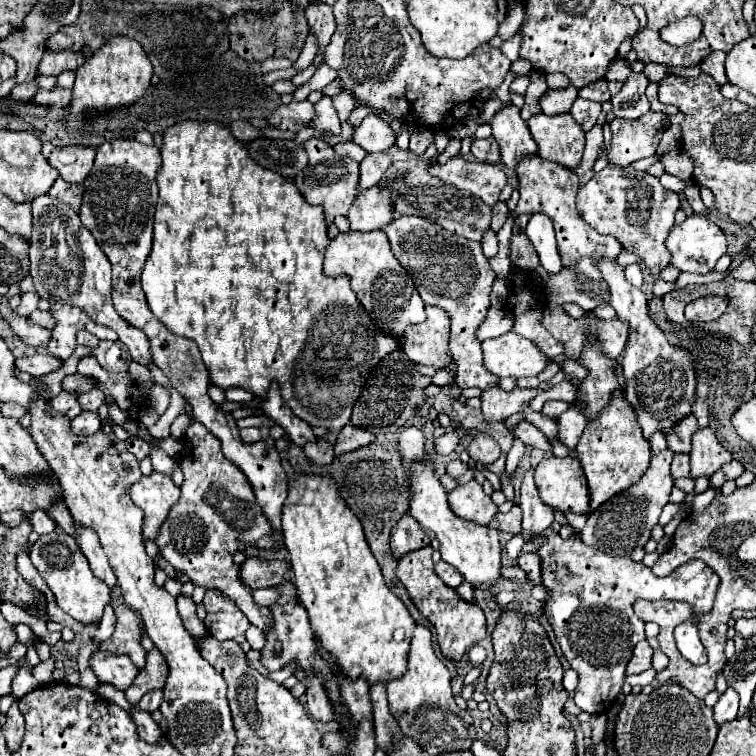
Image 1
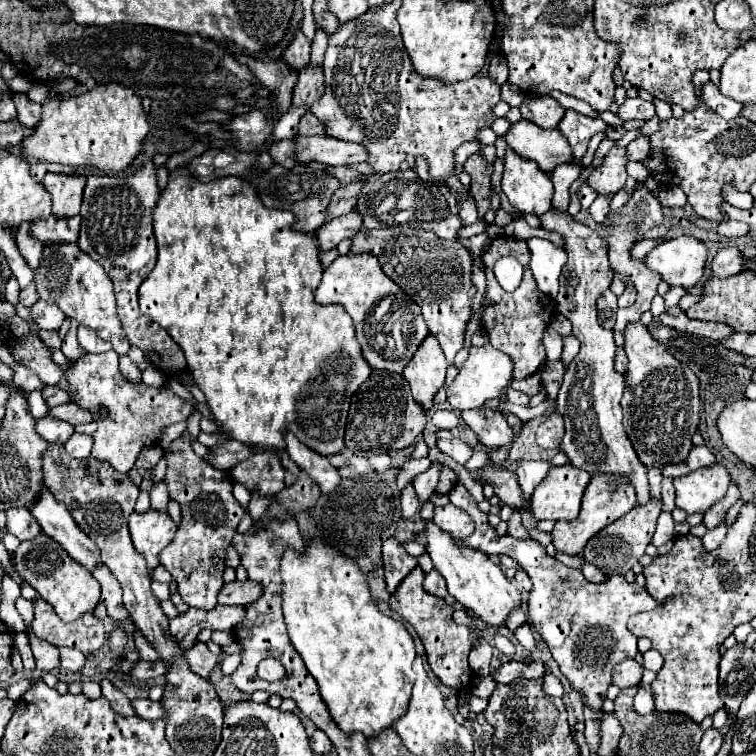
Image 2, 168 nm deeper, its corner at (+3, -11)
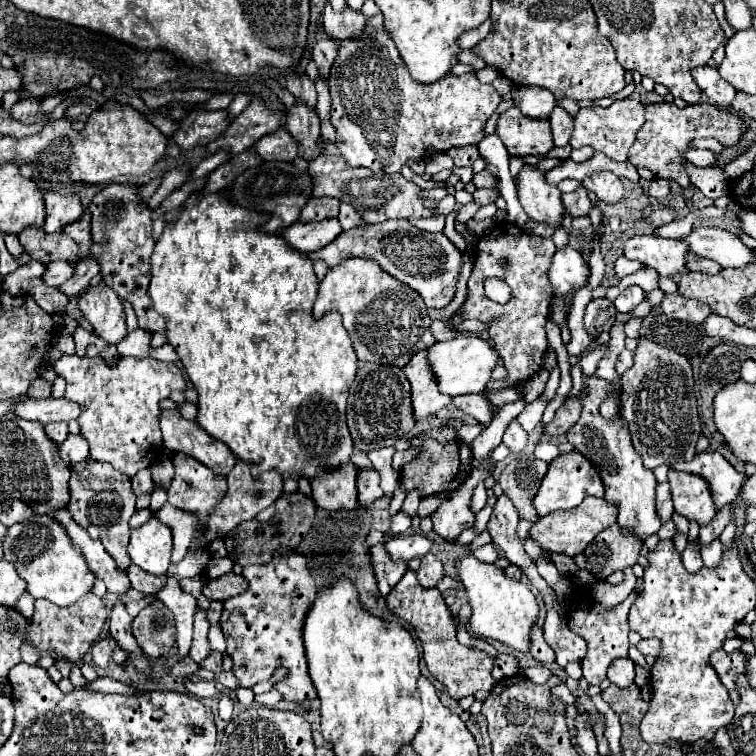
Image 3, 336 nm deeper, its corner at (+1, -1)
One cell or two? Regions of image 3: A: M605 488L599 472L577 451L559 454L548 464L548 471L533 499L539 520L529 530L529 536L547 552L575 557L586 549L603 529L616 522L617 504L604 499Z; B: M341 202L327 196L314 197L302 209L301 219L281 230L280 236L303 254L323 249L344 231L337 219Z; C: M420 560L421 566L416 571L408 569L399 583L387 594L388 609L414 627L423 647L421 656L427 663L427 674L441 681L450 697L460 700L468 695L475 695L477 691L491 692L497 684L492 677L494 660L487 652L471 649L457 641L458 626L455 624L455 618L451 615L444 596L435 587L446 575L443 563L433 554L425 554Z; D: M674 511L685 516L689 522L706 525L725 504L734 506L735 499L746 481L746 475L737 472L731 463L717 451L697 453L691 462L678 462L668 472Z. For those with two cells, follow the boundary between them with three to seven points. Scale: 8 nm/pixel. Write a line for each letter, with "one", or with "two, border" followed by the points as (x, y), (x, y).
A: two, border (603, 498), (588, 495), (572, 508), (548, 512), (540, 518)
B: two, border (336, 217), (332, 216), (321, 220), (306, 221), (300, 219)
C: two, border (416, 570), (416, 578), (423, 586), (427, 588), (434, 587)
D: two, border (670, 469), (699, 474), (710, 487), (716, 511)

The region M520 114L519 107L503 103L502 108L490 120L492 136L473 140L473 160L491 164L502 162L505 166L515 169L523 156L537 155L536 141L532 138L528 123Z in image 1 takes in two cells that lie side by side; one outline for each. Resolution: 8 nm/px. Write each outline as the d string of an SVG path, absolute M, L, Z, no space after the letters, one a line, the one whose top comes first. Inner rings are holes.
M503 103L502 108L492 116L489 123L493 139L501 151L501 162L511 169L515 169L523 156L538 153L538 146L532 138L528 123L520 114L519 107Z
M493 136L485 139L475 139L471 145L471 155L473 160L479 163L498 164L501 162L501 151Z

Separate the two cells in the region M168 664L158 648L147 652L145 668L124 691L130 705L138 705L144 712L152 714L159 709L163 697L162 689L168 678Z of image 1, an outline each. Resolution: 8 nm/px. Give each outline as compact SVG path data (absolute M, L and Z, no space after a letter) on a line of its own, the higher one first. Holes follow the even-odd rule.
M158 648L147 652L145 668L139 671L136 679L124 691L130 705L137 705L140 699L151 690L162 690L168 678L168 664Z
M151 690L150 692L144 694L137 705L144 712L152 714L154 710L159 709L160 704L164 699L163 694L162 690Z

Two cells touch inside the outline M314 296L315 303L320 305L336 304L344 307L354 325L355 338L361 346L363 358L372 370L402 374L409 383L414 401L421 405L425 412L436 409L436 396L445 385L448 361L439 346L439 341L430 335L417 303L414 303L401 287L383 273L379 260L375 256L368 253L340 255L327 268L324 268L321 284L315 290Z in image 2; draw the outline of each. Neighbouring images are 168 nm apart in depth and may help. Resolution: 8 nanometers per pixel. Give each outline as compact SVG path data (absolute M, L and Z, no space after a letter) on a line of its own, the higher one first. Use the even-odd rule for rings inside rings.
M368 253L340 255L323 270L321 284L314 292L315 303L320 305L341 305L347 311L355 328L355 338L363 358L372 370L391 372L391 374L402 374L404 367L412 359L420 343L430 335L429 329L423 320L422 312L417 303L402 291L401 287L391 281L383 273L379 260Z
M429 335L404 367L402 376L409 383L412 397L425 412L435 410L436 396L445 385L448 361L439 341Z

